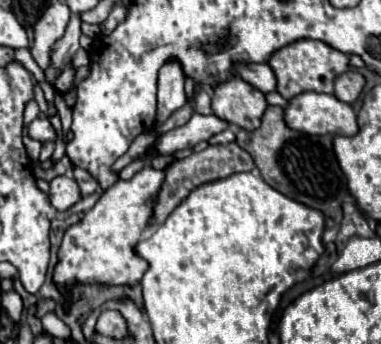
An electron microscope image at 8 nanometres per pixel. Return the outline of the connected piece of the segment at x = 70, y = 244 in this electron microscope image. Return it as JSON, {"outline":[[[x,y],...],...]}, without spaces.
{"outline":[[[144,165],[132,179],[118,181],[102,193],[98,203],[86,211],[80,223],[66,229],[58,265],[54,269],[54,281],[64,287],[72,287],[76,281],[82,283],[106,283],[106,285],[136,285],[148,263],[134,251],[142,231],[150,225],[154,199],[162,187],[164,171]]]}

